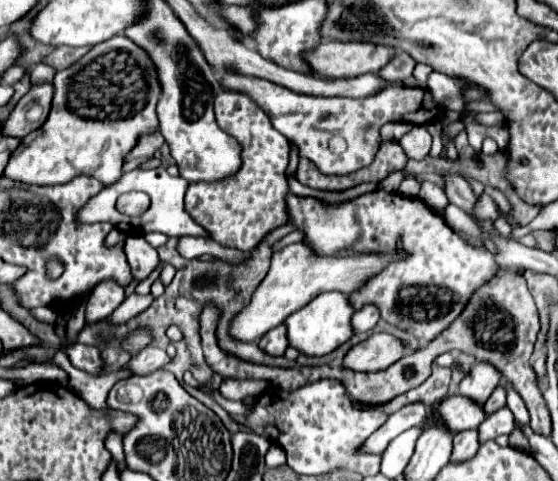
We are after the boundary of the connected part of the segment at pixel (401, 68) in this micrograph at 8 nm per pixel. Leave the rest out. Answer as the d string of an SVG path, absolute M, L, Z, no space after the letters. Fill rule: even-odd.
M398 52L398 56L394 56L394 60L390 60L390 64L386 64L386 68L382 68L378 72L378 76L384 82L392 82L392 84L402 82L408 76L412 76L414 66L416 66L416 62L408 52Z

